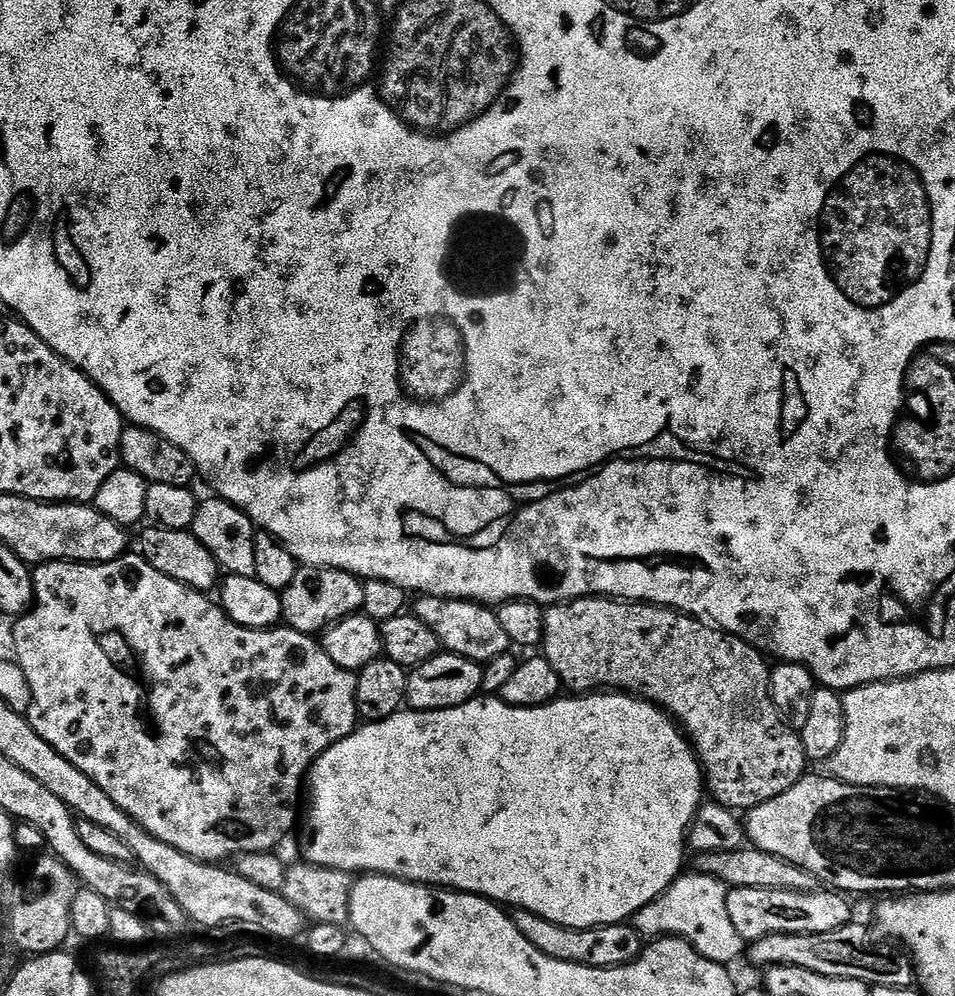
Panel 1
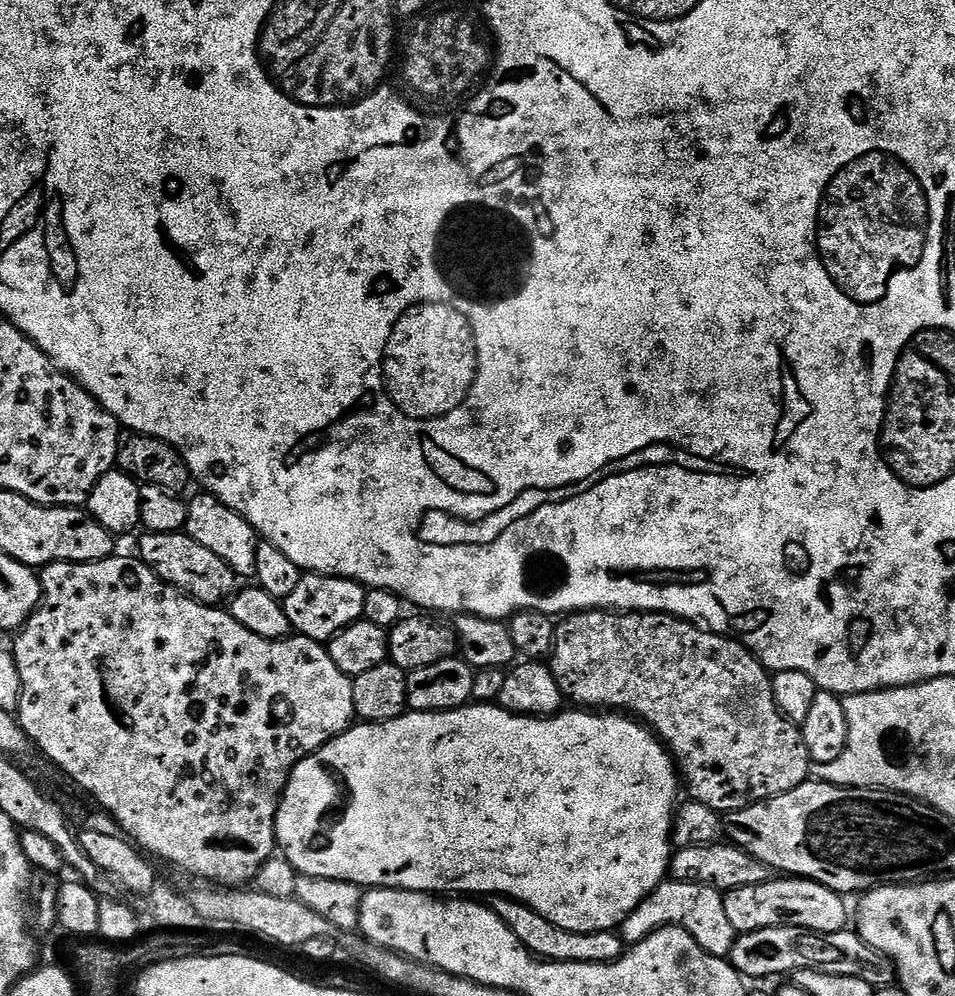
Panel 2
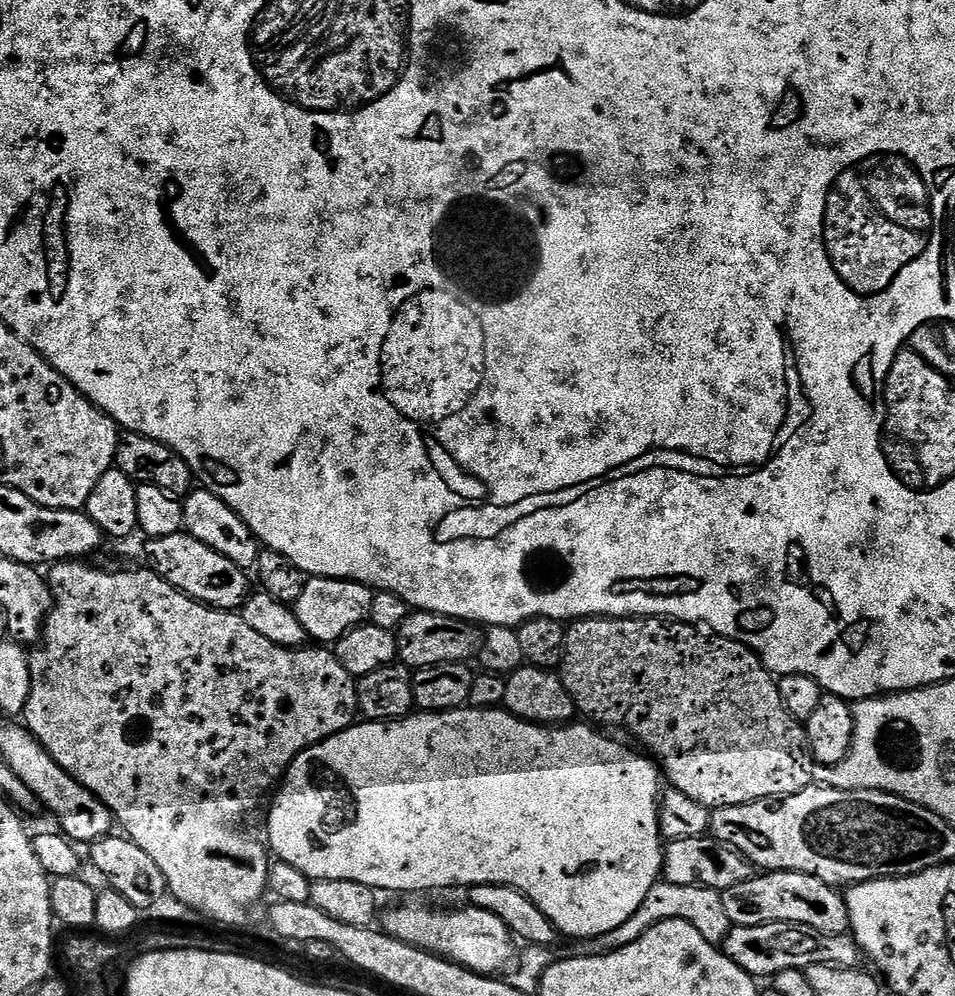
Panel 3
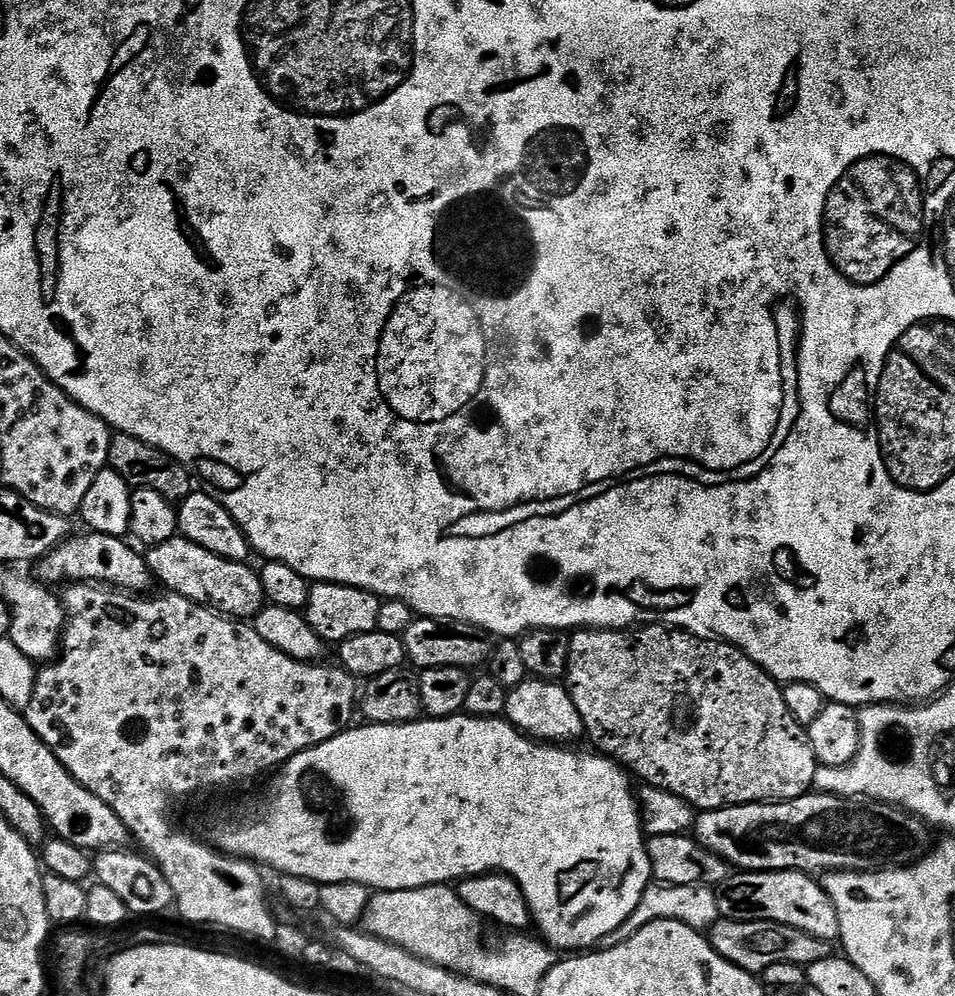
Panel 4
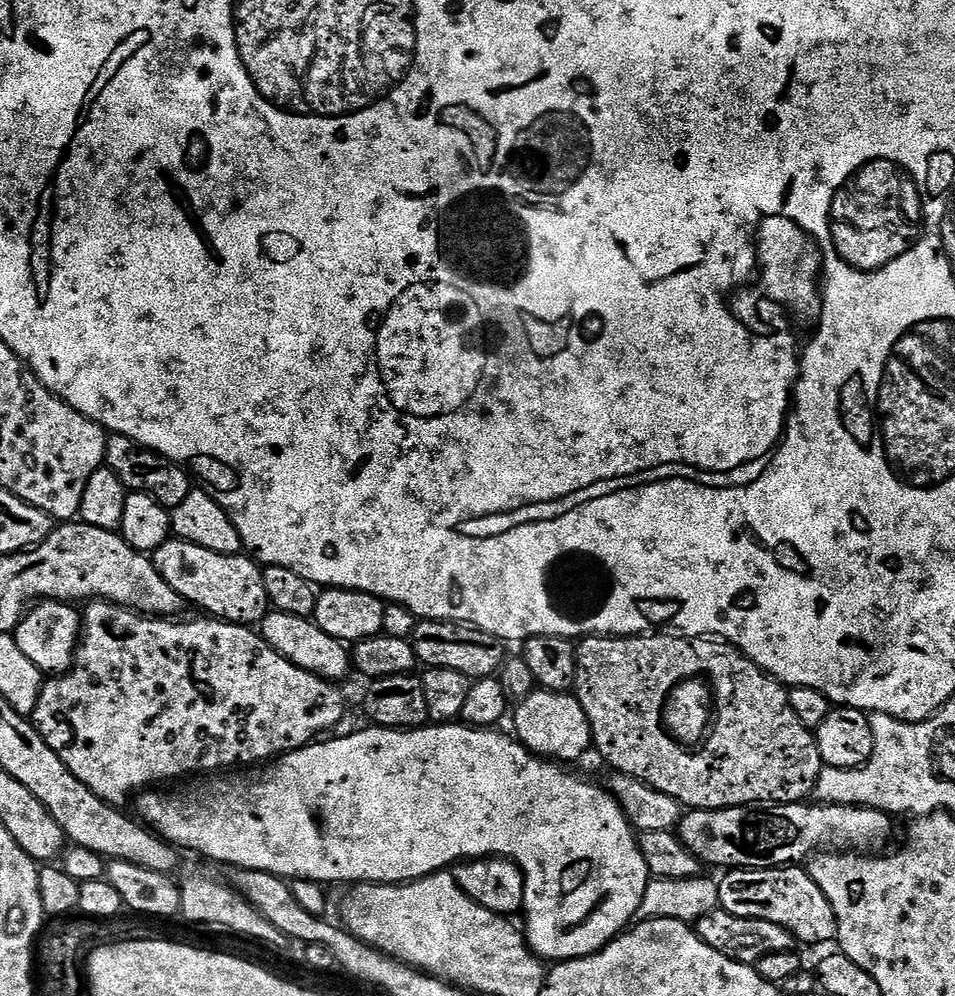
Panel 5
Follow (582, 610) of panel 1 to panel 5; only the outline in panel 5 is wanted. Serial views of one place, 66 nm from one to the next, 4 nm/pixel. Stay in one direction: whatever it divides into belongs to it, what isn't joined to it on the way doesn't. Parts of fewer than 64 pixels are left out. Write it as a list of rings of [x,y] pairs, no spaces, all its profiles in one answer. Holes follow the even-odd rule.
[[[641,634],[639,636],[586,636],[583,637],[579,641],[577,650],[576,650],[576,683],[574,685],[574,695],[577,702],[582,706],[582,710],[586,710],[586,718],[590,722],[590,730],[592,731],[592,742],[595,748],[595,751],[600,751],[600,756],[605,760],[606,763],[609,764],[613,769],[611,770],[613,773],[622,775],[622,776],[633,776],[634,778],[638,778],[642,782],[646,782],[650,787],[654,790],[662,790],[662,794],[670,794],[670,798],[674,798],[679,804],[681,804],[685,809],[695,810],[698,808],[743,808],[745,806],[771,806],[774,804],[798,804],[804,801],[807,801],[809,797],[813,795],[816,791],[816,783],[818,782],[818,778],[820,777],[820,773],[822,771],[822,765],[820,762],[820,755],[818,754],[818,746],[816,745],[816,737],[814,735],[813,729],[807,728],[806,726],[802,726],[802,722],[798,722],[798,714],[794,714],[793,708],[790,706],[790,698],[788,697],[788,688],[785,685],[781,684],[779,680],[771,677],[768,673],[761,670],[760,667],[756,665],[756,663],[747,656],[744,655],[743,652],[740,651],[739,648],[733,648],[731,644],[727,642],[717,642],[712,638],[692,638],[687,642],[680,642],[684,644],[676,644],[677,637],[675,635],[672,636],[660,636],[664,634]],[[696,677],[706,678],[708,684],[711,687],[712,695],[714,697],[714,719],[711,721],[710,731],[708,732],[706,739],[693,750],[691,747],[684,747],[678,741],[676,741],[671,734],[667,731],[664,726],[664,703],[667,702],[667,698],[672,690],[674,690],[676,684],[680,684],[684,680],[694,679]]]

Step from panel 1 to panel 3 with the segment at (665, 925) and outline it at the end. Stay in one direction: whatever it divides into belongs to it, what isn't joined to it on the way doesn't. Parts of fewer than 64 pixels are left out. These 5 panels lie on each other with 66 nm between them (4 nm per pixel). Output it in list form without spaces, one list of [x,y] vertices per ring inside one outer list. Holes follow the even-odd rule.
[[[658,882],[646,894],[642,906],[638,906],[638,910],[634,910],[634,914],[630,914],[630,918],[626,918],[626,922],[622,922],[622,926],[617,926],[615,930],[597,936],[594,941],[595,945],[600,946],[601,953],[616,952],[630,942],[638,942],[638,938],[642,938],[642,934],[646,934],[646,930],[650,930],[663,920],[690,922],[690,926],[694,926],[694,930],[698,930],[698,934],[702,934],[702,938],[706,938],[715,945],[719,945],[733,927],[730,918],[726,918],[726,910],[722,907],[722,898],[719,892],[702,886],[674,886]]]

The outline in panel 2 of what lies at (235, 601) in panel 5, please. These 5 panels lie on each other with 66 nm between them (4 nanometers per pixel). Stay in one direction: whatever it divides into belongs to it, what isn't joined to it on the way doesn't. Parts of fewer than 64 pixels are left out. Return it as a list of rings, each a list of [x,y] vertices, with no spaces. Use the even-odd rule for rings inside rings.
[[[145,531],[143,535],[140,540],[140,552],[138,551],[139,559],[143,560],[147,568],[154,570],[157,578],[180,589],[184,595],[199,600],[201,604],[220,606],[237,591],[236,572],[230,570],[230,566],[226,566],[226,562],[222,562],[218,554],[206,550],[206,546],[198,546],[198,542],[194,542],[194,538],[190,538],[183,531]]]

